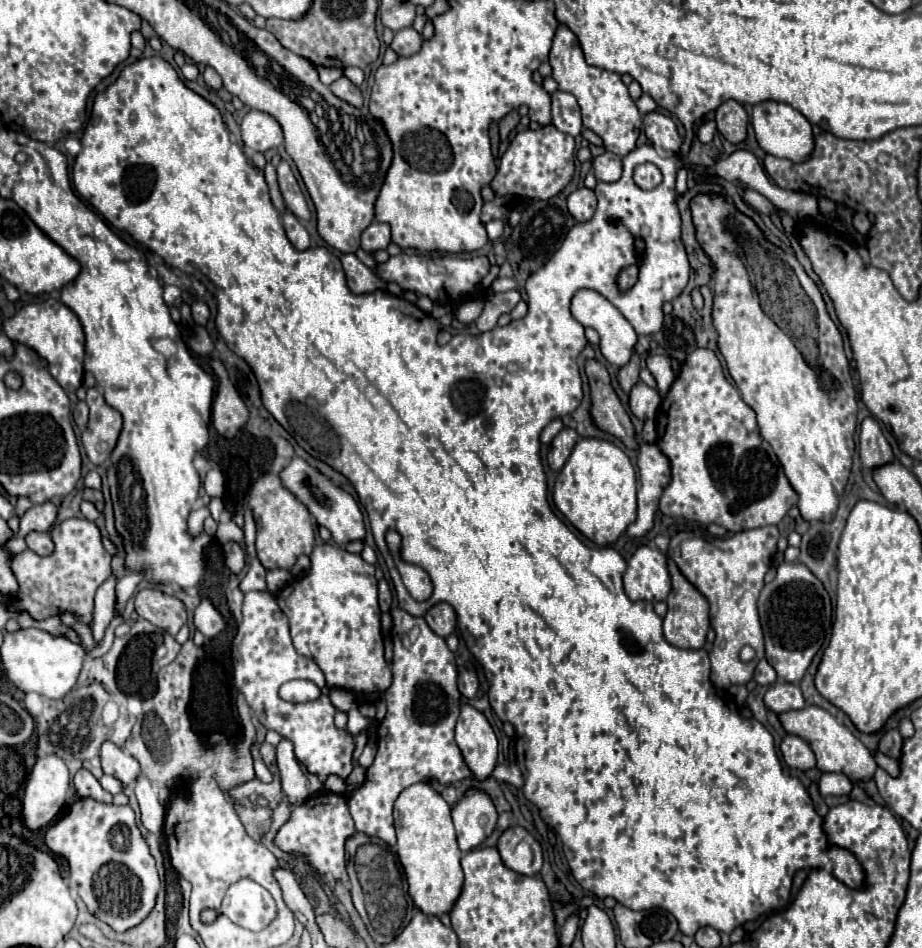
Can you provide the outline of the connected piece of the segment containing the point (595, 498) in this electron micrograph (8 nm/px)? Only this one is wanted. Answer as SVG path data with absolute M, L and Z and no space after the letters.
M581 438L555 480L553 502L563 516L599 546L613 544L637 514L637 476L627 454L609 440Z

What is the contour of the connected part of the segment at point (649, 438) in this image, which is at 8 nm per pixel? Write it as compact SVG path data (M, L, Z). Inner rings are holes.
M646 420L642 430L643 442L649 442L653 444L657 440L657 428L655 420Z

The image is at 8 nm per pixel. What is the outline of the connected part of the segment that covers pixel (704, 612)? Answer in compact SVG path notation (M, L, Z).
M669 560L669 572L671 572L671 580L673 580L673 590L667 598L669 610L663 618L663 636L669 644L673 644L677 648L699 650L699 648L703 648L705 636L709 630L709 604L707 604L705 596L701 592L697 592L695 586L683 578L683 574L679 572L679 568L675 566L673 560Z

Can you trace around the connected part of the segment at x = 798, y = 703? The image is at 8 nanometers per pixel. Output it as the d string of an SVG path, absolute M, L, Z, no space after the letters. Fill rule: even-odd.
M781 680L769 686L769 690L763 696L763 702L775 714L805 708L805 700L803 700L803 694L801 694L799 686L789 684L789 682L781 682Z

